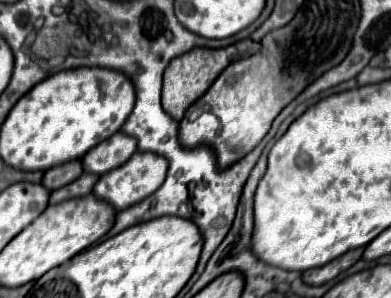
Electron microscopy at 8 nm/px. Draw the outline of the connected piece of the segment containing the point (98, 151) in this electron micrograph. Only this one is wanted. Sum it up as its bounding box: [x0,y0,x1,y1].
[81,132,137,174]

